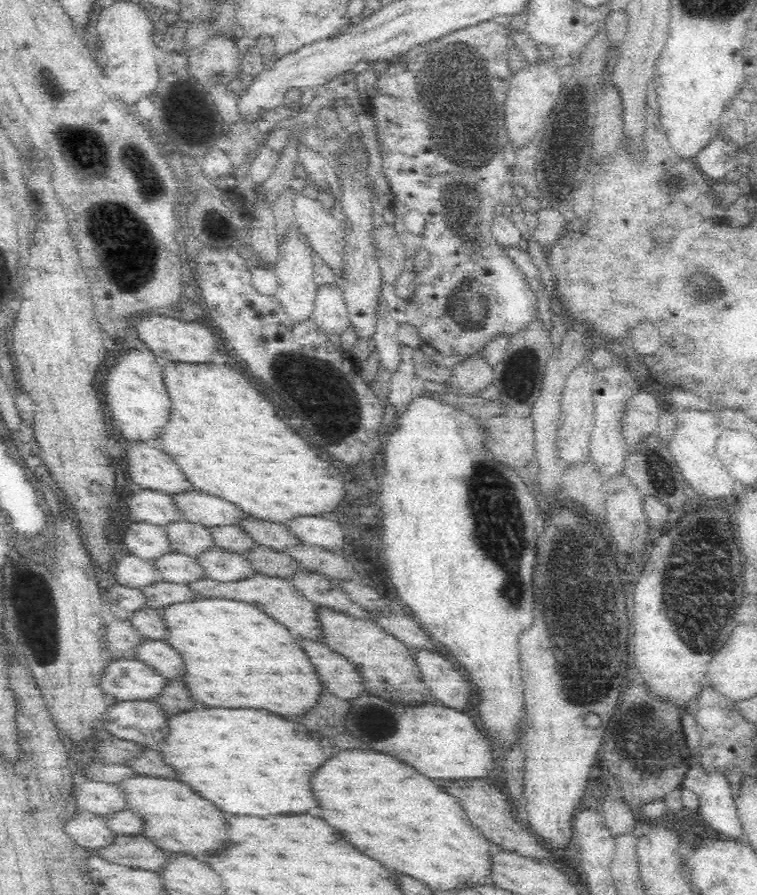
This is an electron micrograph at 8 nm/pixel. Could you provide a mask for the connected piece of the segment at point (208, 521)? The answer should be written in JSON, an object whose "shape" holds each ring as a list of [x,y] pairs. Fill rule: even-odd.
{"shape":[[[196,490],[184,495],[173,495],[186,521],[207,527],[243,526],[247,512],[237,504]]]}

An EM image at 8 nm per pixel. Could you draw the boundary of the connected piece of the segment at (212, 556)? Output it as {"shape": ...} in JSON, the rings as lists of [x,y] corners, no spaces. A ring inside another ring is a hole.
{"shape":[[[220,546],[214,547],[213,550],[210,550],[206,556],[197,558],[204,568],[207,568],[208,576],[212,580],[221,583],[238,582],[262,575],[259,568],[256,568],[253,561],[246,556]]]}

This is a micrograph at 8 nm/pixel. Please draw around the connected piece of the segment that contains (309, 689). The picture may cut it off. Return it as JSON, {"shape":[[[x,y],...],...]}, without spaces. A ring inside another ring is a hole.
{"shape":[[[204,598],[178,603],[161,609],[161,613],[174,628],[170,640],[188,660],[186,684],[194,696],[206,706],[222,708],[266,708],[286,718],[304,716],[320,704],[326,692],[324,680],[318,674],[306,648],[294,638],[294,632],[280,624],[266,611],[239,600]]]}

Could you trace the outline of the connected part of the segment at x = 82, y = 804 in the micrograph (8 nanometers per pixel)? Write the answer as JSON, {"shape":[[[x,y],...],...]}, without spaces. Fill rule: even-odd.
{"shape":[[[87,780],[76,783],[77,803],[82,810],[108,816],[131,809],[127,790],[120,783]]]}

